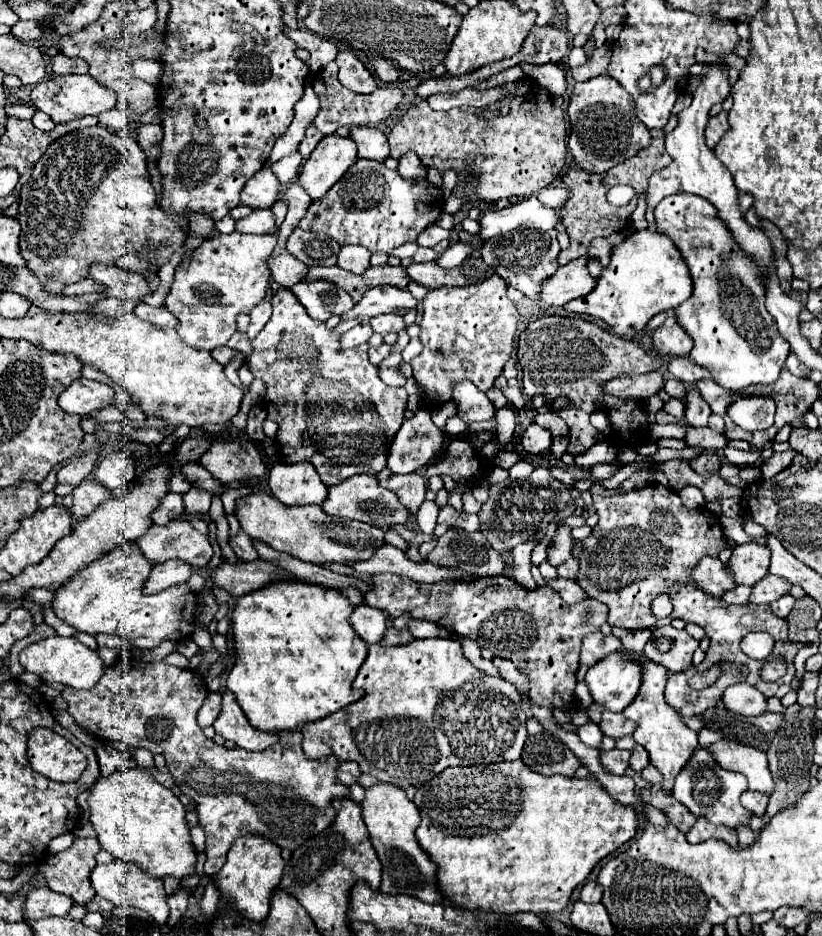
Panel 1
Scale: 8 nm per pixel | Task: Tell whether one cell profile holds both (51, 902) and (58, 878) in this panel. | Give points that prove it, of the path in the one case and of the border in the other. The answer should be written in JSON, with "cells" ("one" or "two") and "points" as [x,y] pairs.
{"cells":"two","points":[[47,886],[50,889],[52,889],[53,892],[61,893],[61,896],[69,897],[69,900],[73,902],[73,905]]}

